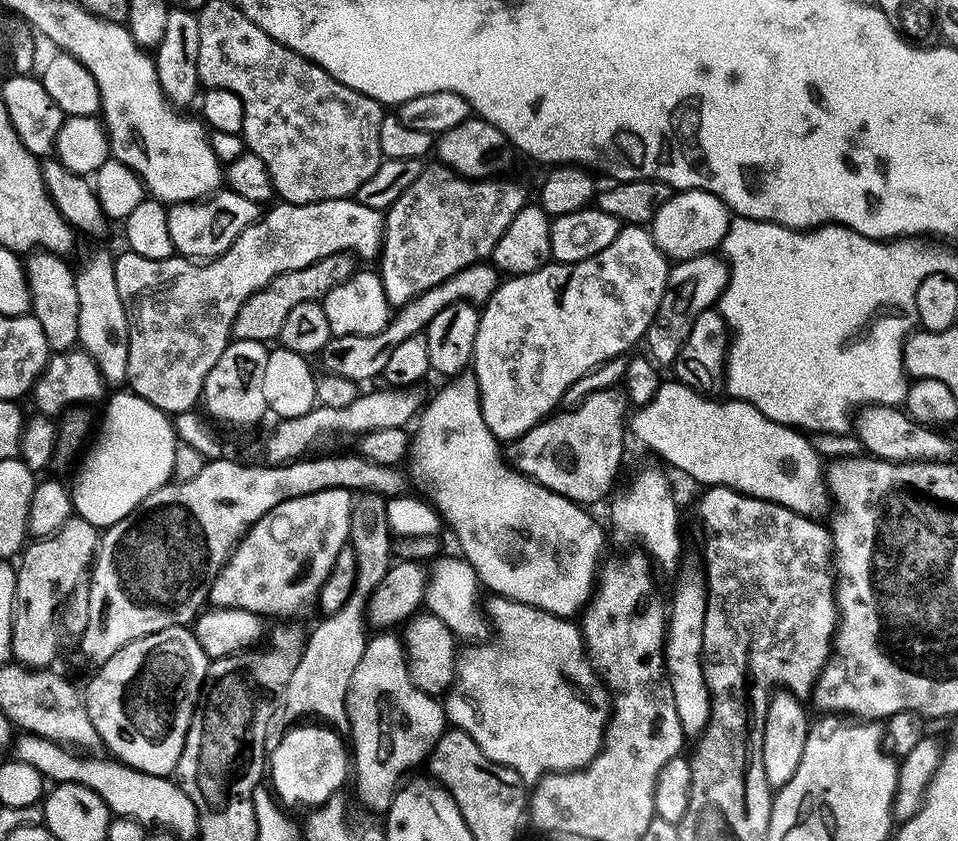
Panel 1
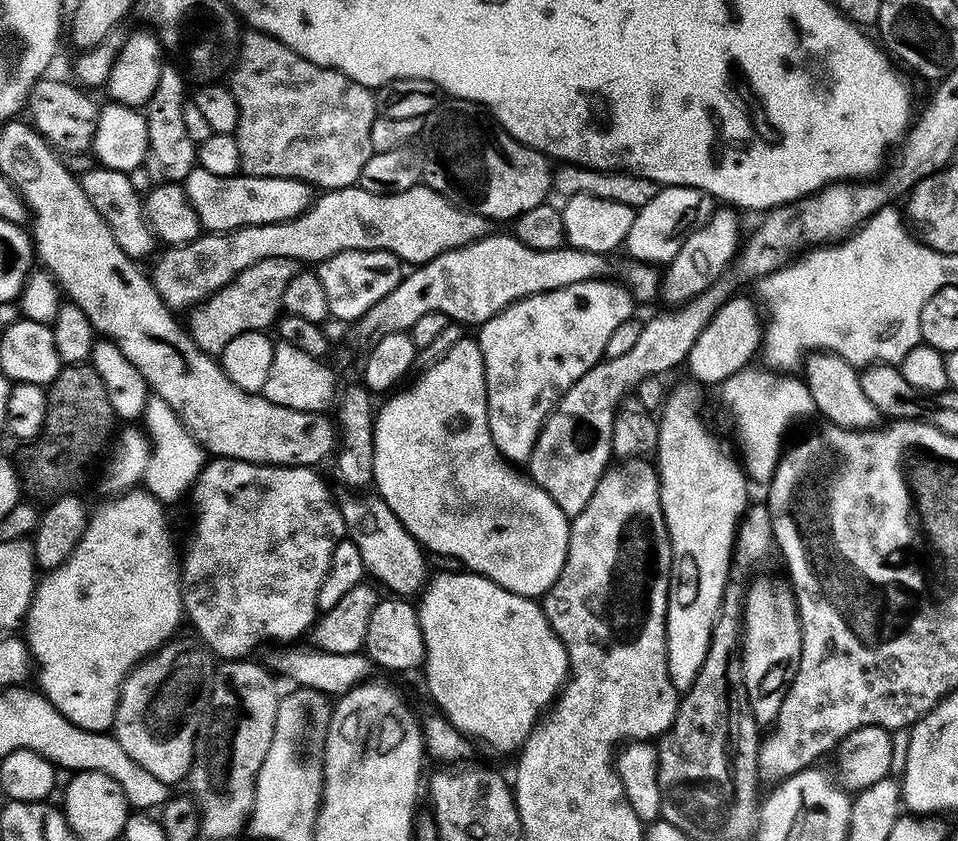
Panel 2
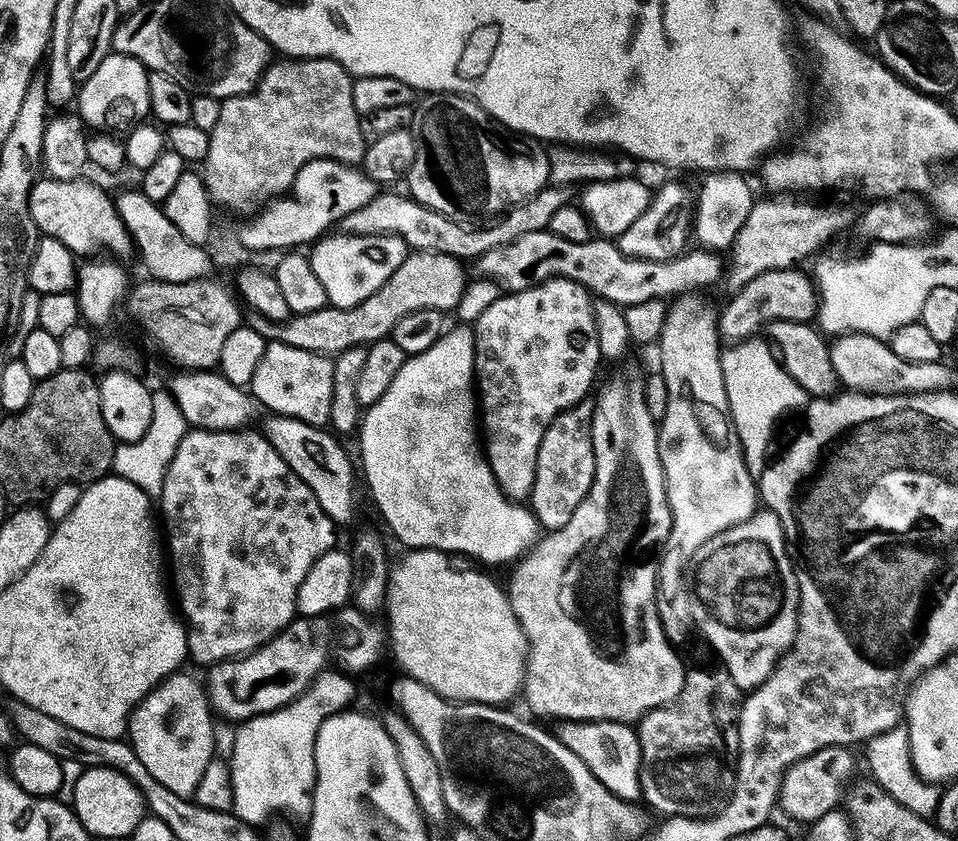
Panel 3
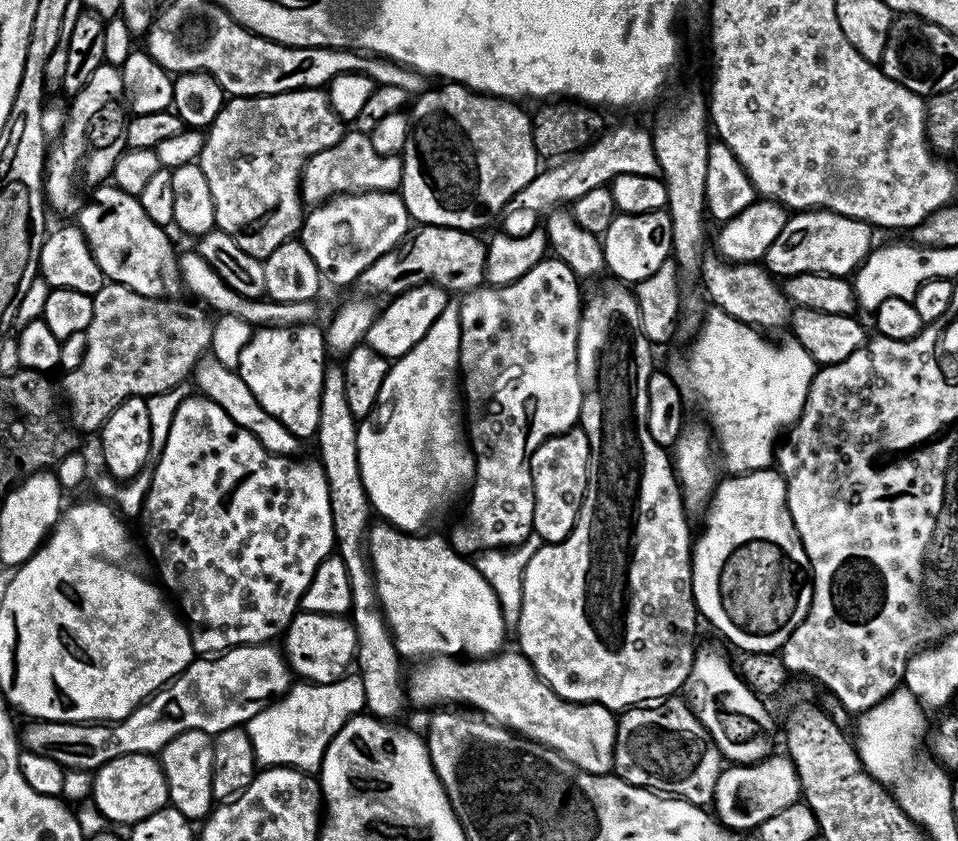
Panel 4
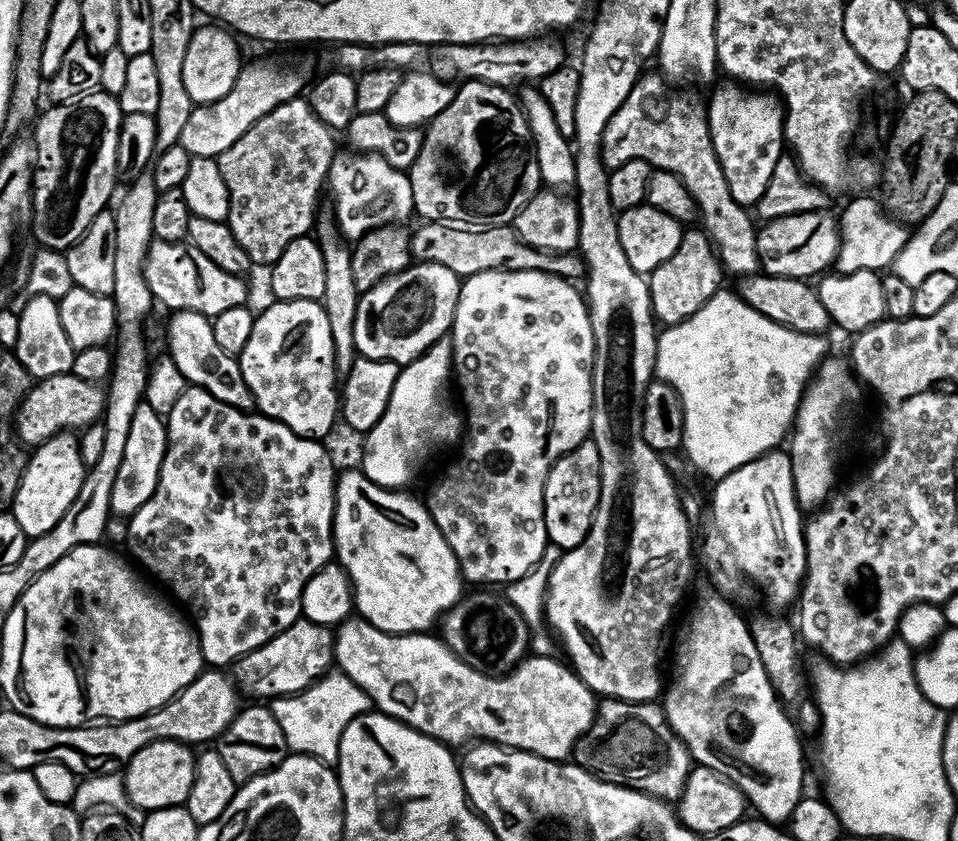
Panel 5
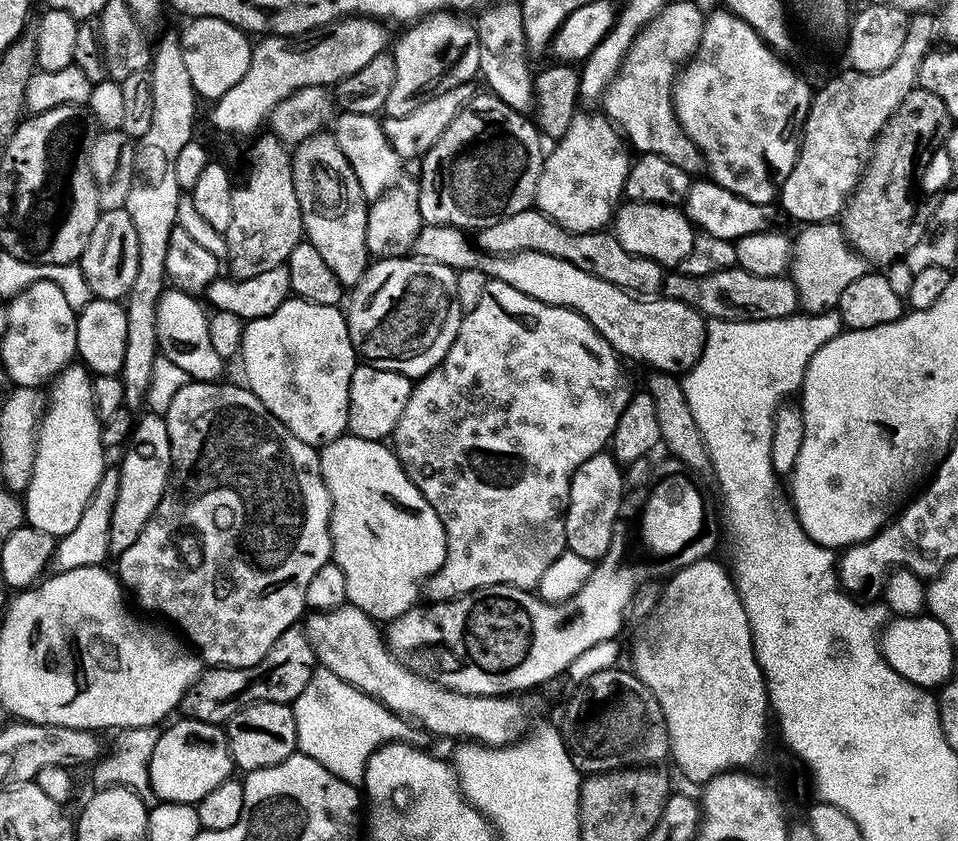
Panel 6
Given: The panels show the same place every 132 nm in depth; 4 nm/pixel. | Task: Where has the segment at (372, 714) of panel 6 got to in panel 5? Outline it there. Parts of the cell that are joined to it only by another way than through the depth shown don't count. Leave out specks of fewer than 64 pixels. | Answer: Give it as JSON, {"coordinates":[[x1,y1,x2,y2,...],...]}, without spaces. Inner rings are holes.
{"coordinates":[[332,671,321,676,303,692,277,699,270,708,277,722,280,723,288,747,293,753,315,756,317,760,325,762,332,762,332,759,339,754,340,739,343,738,348,723,355,716,363,717,369,711,367,708,370,708,368,693,363,688,359,688,343,672]]}

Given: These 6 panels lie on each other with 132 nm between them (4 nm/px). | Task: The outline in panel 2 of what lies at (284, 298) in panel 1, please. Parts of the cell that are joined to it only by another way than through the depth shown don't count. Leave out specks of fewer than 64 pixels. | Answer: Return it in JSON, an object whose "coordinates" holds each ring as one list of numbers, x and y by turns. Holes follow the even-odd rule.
{"coordinates":[[266,258,238,274,210,299,201,300,187,313,186,331,203,352,219,354,238,334,262,332,277,323,284,307,288,280,294,274,293,261,286,258]]}

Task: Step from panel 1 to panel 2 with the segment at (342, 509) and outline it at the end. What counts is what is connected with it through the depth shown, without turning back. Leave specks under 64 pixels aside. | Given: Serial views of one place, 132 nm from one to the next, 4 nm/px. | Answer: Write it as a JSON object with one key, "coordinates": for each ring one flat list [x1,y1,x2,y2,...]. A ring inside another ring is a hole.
{"coordinates":[[218,456,209,459,201,469,200,473,197,474,197,478,194,484,190,488,190,495,192,494,192,500,196,503,196,525,192,528,192,537,188,540,188,549,184,552,184,568,182,564,182,595,184,598,184,611,186,613,187,623,192,623,196,627,195,635,199,637,201,641,206,645,207,651,211,653,213,657,219,658,221,661,227,662,230,660,243,660,249,655,248,651,251,650,255,644,260,644,263,640,286,640,282,642,292,642,300,636,309,631,312,625,316,623,318,619,318,609,316,603,318,602,318,590,322,586,322,582,326,578,326,574,330,570,330,558,334,554,334,546,338,546,340,540,345,539,346,529,344,526,344,519,340,513,340,506,337,497,332,497,332,492,328,489,328,484,319,476,315,467,303,468,302,466,286,466,285,464,251,464,245,460,228,460,224,456]]}

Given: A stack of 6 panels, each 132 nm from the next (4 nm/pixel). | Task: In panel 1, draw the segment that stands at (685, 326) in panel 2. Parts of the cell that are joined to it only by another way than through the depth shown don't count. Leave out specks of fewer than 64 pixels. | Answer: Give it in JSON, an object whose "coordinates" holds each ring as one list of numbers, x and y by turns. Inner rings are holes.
{"coordinates":[[615,387,600,389,589,394,572,407,565,407,543,419,516,440,511,441,507,459,521,476,529,476,551,492,562,494,568,500,581,506,593,506,612,488,620,459,624,456,624,432,626,436,626,400]]}

